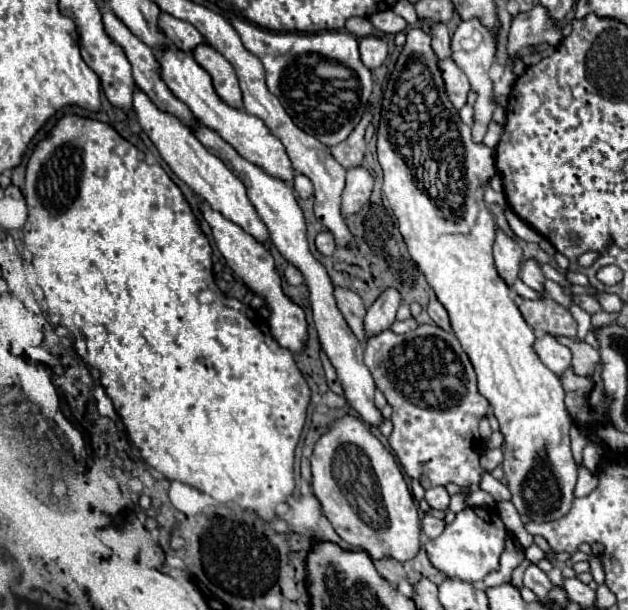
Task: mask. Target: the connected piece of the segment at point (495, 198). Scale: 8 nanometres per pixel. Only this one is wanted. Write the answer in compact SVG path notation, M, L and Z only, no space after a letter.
M486 185L484 190L484 200L486 204L498 204L500 206L504 205L504 208L507 205L507 208L509 207L506 196L503 192L496 192L493 189L491 189L490 185Z

